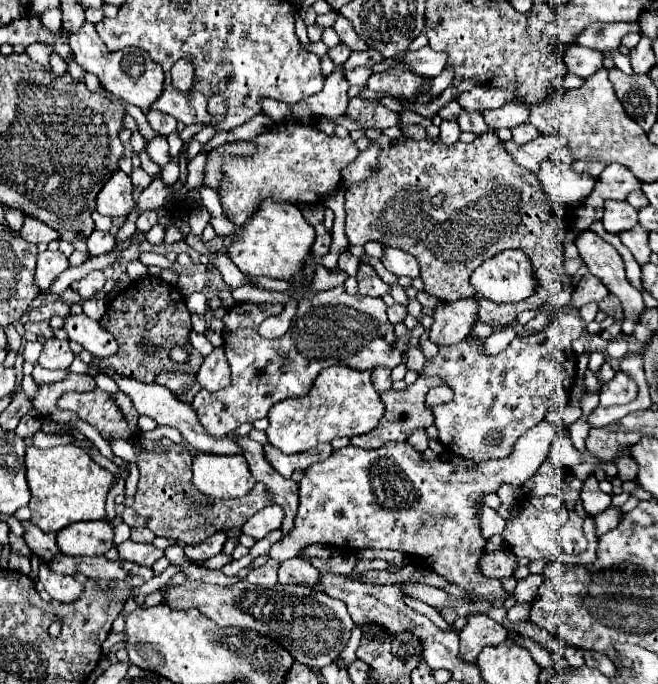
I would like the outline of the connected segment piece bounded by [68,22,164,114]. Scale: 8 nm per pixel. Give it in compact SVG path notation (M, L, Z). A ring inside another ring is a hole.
M86 22L76 34L72 34L68 44L74 50L74 60L86 72L98 76L98 80L102 82L102 86L106 90L110 90L112 94L116 94L118 98L122 98L130 104L136 104L138 108L142 108L144 114L150 110L152 102L162 94L164 70L160 64L152 62L152 58L148 58L148 54L144 54L144 50L136 50L134 46L130 46L124 50L108 52L104 42L100 42L100 36L96 34L94 24L90 24L90 22Z

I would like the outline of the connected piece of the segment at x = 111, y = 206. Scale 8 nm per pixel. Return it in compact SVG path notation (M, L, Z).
M122 170L110 174L104 182L100 194L96 196L96 210L108 216L126 216L134 206L132 200L132 180Z

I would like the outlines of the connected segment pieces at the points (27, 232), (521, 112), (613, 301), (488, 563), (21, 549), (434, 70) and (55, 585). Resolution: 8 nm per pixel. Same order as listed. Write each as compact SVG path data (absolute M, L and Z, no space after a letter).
M28 216L22 224L20 230L20 236L26 240L26 242L32 242L32 244L48 244L50 240L56 240L58 234L56 230L52 230L50 226L46 226L44 222L40 222L38 218L32 218Z
M514 99L498 110L484 110L484 120L494 130L512 129L520 125L520 122L526 122L528 116L530 116L530 108L524 106L519 99Z
M606 296L604 300L600 300L600 302L598 302L598 306L600 306L600 310L608 312L610 316L614 316L614 318L616 318L616 322L622 322L624 314L620 314L620 300L618 300L616 296Z
M498 550L498 552L482 554L478 566L486 578L506 578L512 576L518 564L516 564L516 556L510 550Z
M10 534L10 548L22 556L30 556L32 552L28 550L28 544L24 542L22 536L16 536L16 534Z
M424 46L424 48L416 50L416 52L410 52L410 54L402 56L400 60L406 64L408 70L434 78L434 76L438 76L444 70L446 58L448 56L444 56L442 52L432 50L432 46Z
M46 562L40 564L38 576L40 576L40 582L44 584L46 592L58 602L72 602L82 594L82 584L80 582L76 582L68 574L56 574Z

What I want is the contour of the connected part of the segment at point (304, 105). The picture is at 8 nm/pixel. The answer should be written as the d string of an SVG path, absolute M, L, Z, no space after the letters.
M334 68L334 72L326 78L322 92L291 105L291 116L316 112L320 116L336 120L344 116L346 106L348 106L348 82L344 76L344 68Z

